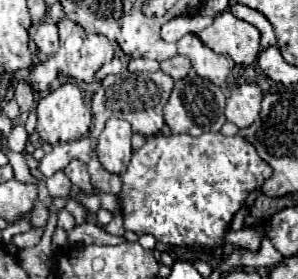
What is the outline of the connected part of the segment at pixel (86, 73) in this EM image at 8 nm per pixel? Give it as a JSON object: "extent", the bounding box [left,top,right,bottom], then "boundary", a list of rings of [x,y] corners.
{"extent":[25,19,113,93],"boundary":[[[63,19],[59,23],[59,41],[61,41],[61,47],[59,51],[49,57],[45,63],[39,63],[37,67],[31,69],[31,73],[25,77],[25,81],[39,93],[47,91],[49,85],[57,79],[59,73],[65,73],[69,75],[71,79],[75,81],[85,81],[85,83],[91,83],[93,77],[95,77],[95,71],[105,63],[105,61],[111,61],[113,59],[113,43],[105,37],[105,35],[87,35],[83,31],[83,27],[79,27],[77,23],[69,21],[69,19]]]}

